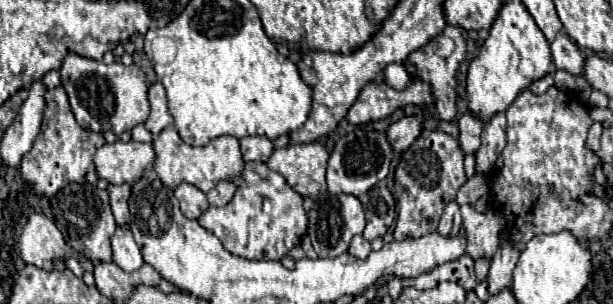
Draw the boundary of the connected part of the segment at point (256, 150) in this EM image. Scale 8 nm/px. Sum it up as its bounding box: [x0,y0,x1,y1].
[239,136,273,162]

